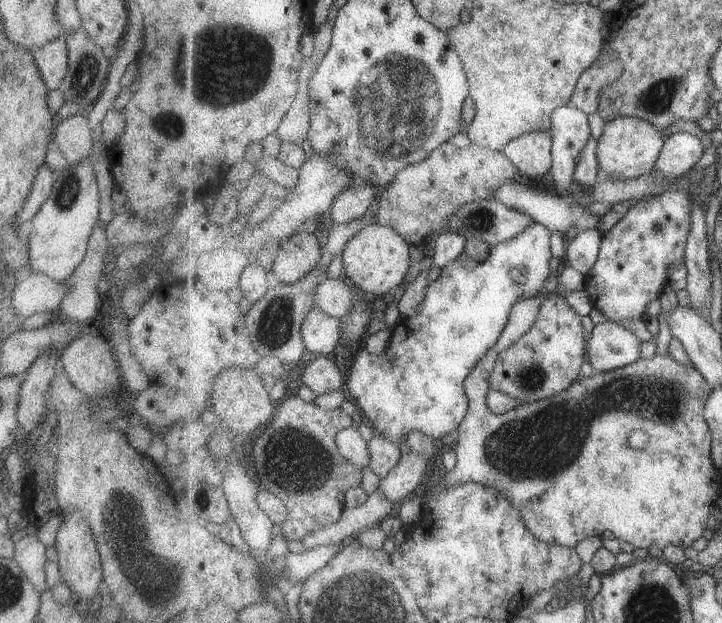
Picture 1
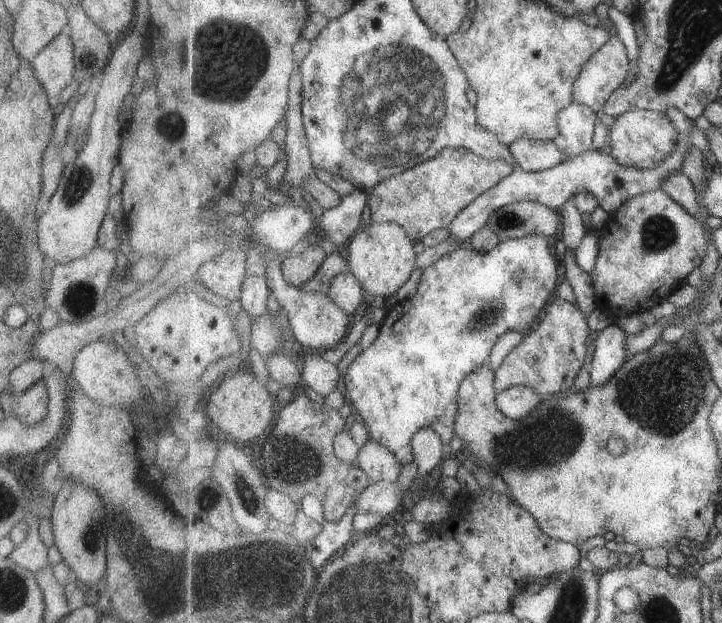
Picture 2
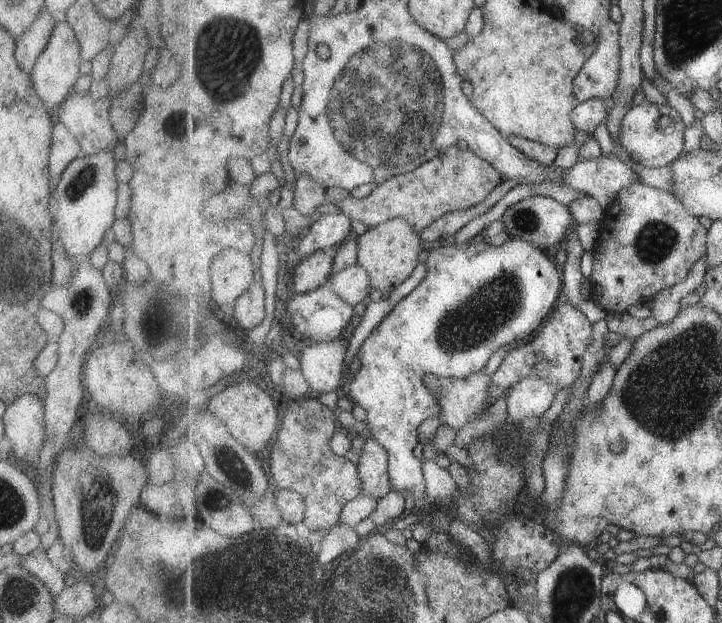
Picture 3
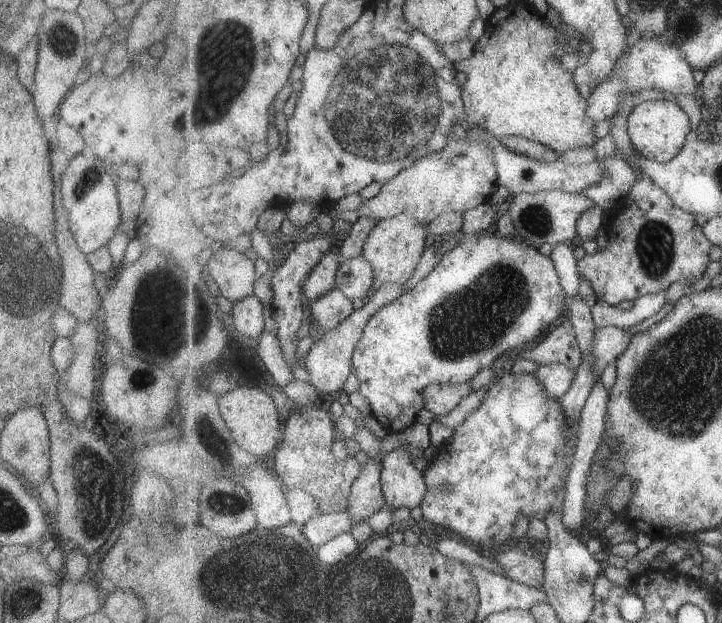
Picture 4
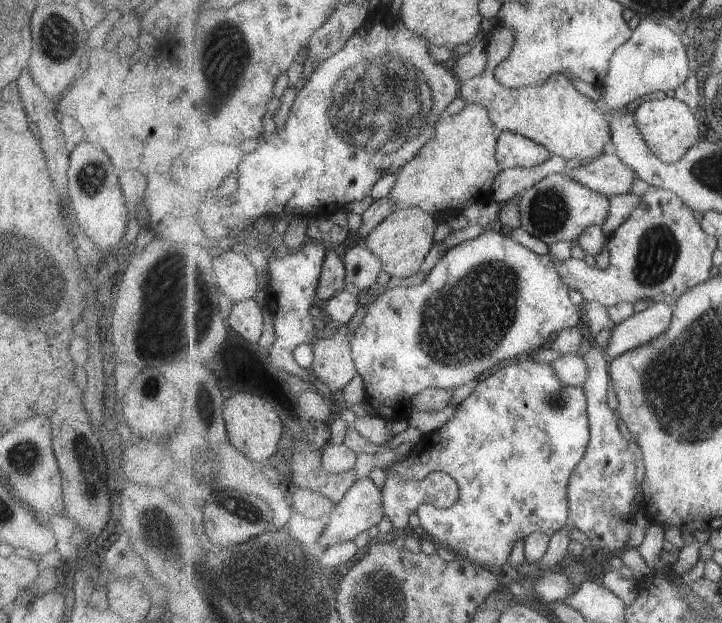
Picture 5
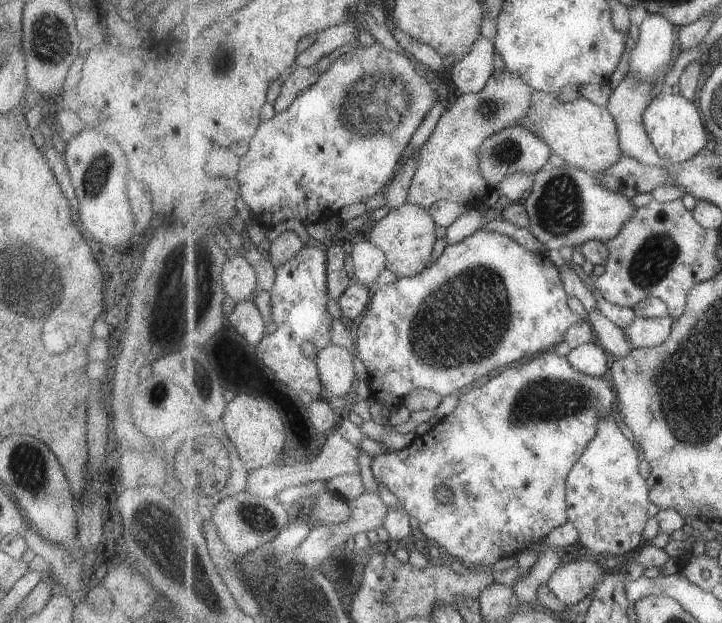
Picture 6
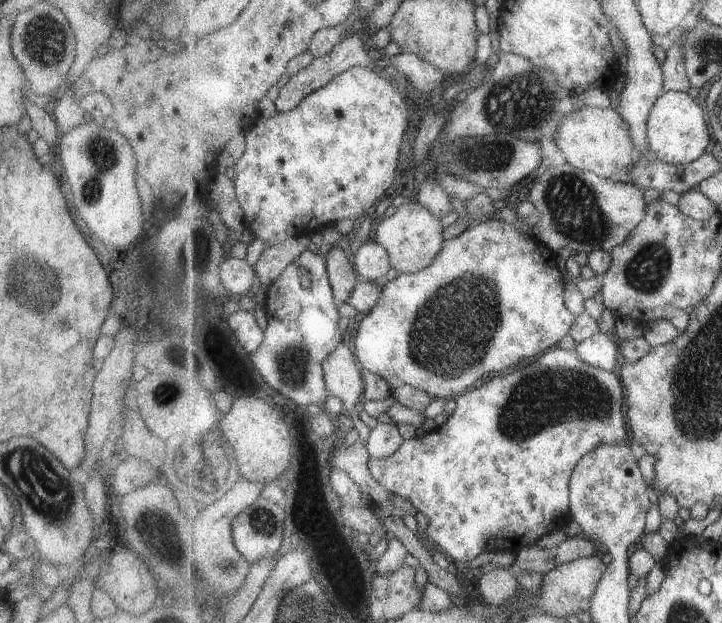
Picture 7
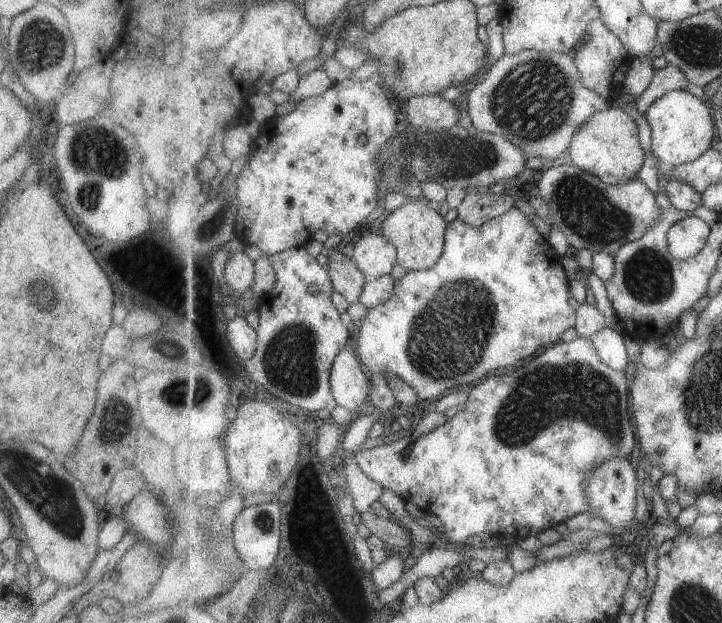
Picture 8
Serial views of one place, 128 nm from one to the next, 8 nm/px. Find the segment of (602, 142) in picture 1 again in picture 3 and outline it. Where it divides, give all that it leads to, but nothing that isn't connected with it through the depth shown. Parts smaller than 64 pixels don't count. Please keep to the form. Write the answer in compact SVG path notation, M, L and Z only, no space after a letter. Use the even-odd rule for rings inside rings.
M644 102L637 105L625 116L621 124L621 144L629 150L635 162L645 164L647 168L669 166L685 152L686 131L681 114L669 105Z

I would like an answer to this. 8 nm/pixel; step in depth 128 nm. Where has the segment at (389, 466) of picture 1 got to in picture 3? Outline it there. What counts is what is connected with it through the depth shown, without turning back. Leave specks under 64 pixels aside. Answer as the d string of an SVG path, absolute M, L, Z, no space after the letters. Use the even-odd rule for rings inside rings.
M373 437L365 439L364 448L361 450L360 468L363 492L361 495L375 496L377 500L387 496L393 491L391 478L389 478L389 454L383 444L379 444Z

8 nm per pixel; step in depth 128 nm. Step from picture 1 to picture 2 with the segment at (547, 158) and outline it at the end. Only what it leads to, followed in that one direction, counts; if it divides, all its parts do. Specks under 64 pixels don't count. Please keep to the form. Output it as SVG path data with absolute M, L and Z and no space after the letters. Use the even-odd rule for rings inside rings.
M520 139L509 148L516 164L523 171L547 171L562 164L566 158L553 140Z

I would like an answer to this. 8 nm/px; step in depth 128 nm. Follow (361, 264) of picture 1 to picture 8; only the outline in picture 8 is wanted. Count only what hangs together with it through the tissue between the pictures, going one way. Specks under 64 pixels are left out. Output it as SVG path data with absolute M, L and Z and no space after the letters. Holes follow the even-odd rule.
M424 199L420 202L405 202L388 215L381 226L382 234L397 246L400 266L407 271L419 271L429 269L440 261L444 255L448 230L448 223L445 223L443 216L443 207Z

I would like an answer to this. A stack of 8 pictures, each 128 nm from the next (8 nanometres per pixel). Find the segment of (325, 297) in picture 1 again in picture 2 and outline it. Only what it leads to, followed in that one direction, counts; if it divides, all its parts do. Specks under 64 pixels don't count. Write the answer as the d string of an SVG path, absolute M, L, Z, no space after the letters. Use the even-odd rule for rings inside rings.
M348 271L333 280L329 291L329 298L331 298L341 310L345 310L347 314L351 315L359 308L361 302L368 301L364 299L369 297L367 294L363 294L363 291L366 293L364 286Z

